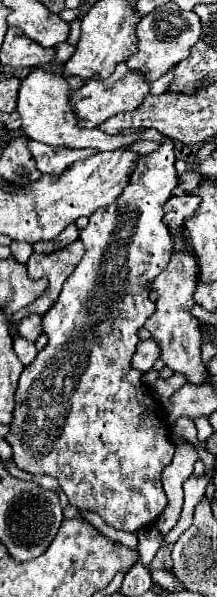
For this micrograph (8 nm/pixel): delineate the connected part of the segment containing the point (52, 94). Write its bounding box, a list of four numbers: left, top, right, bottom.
[18,68,174,150]

